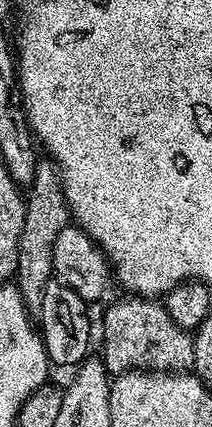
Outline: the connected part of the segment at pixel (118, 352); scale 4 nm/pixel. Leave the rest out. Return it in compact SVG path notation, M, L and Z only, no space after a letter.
M153 297L125 298L129 299L111 304L101 319L105 348L99 352L99 358L110 376L119 376L124 371L188 372L195 361L192 334L171 321L164 302Z

